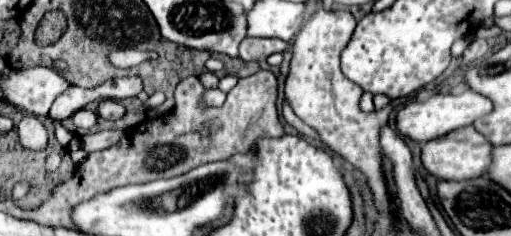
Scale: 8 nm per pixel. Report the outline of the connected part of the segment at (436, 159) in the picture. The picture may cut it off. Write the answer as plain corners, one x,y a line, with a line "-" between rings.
474,127
456,129
452,133
446,133
444,137
438,137
434,141
428,141
422,145
422,167
432,173
436,179
442,181
466,181
472,177
480,177
488,165
490,165
490,151
492,145
486,137
482,137

